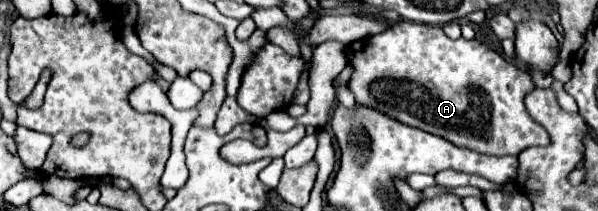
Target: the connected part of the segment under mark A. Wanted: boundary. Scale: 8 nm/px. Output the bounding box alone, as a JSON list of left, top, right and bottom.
[346,21,548,155]

